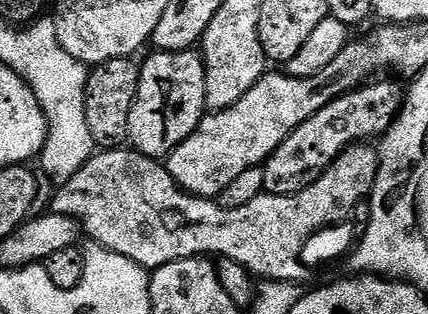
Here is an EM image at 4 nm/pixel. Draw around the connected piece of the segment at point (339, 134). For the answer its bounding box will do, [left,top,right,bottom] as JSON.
[264,80,405,194]

